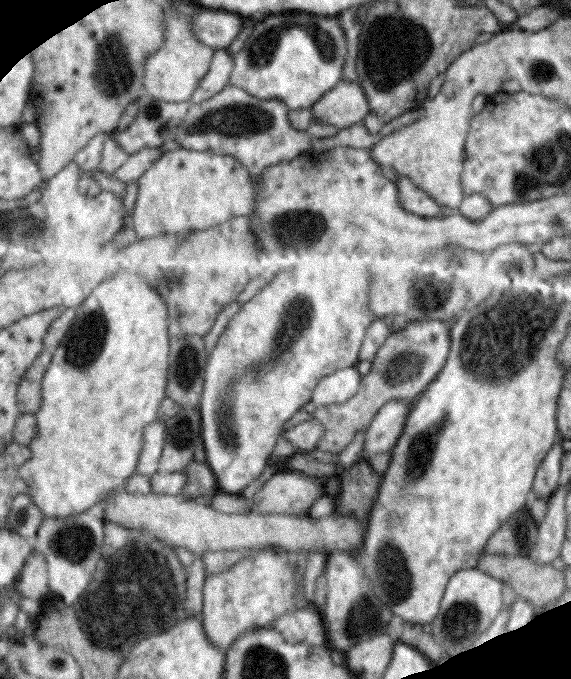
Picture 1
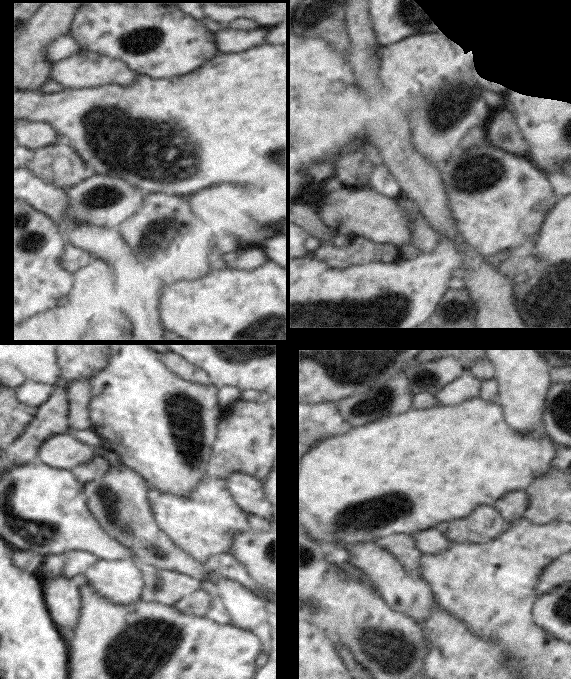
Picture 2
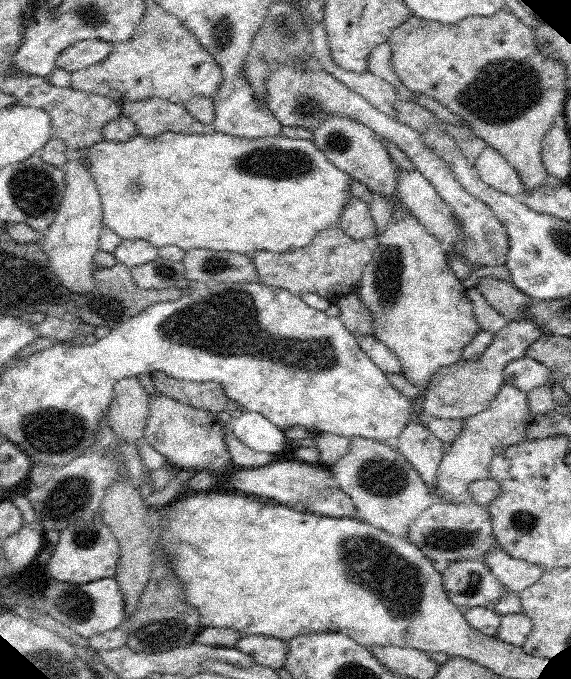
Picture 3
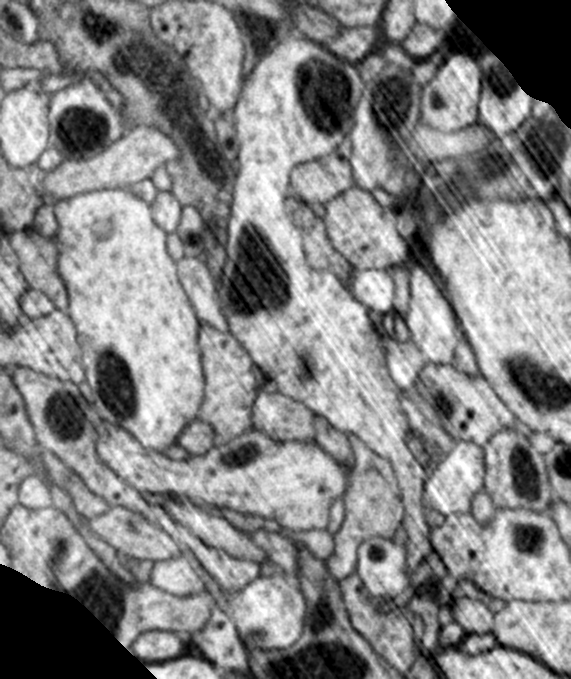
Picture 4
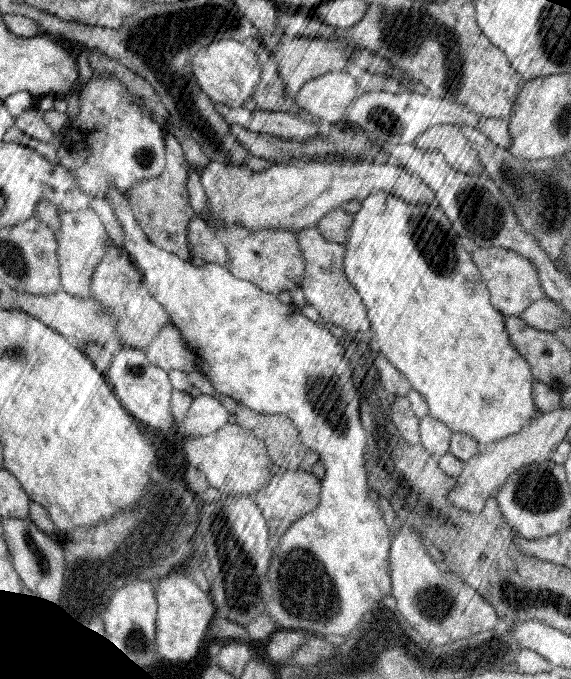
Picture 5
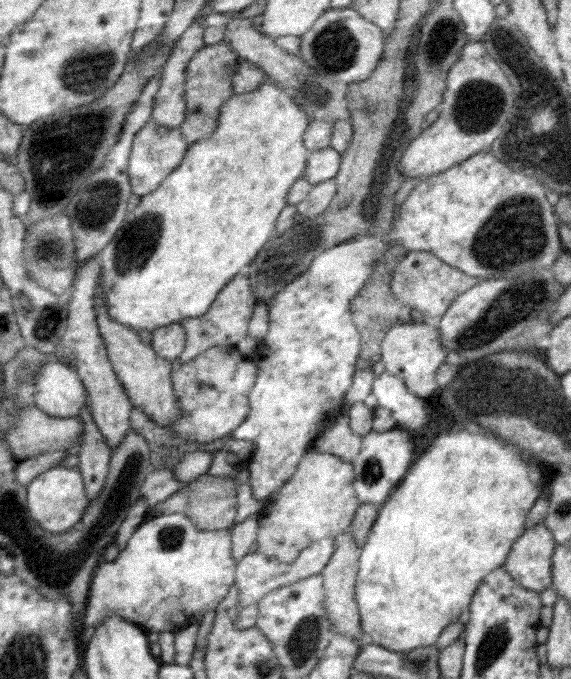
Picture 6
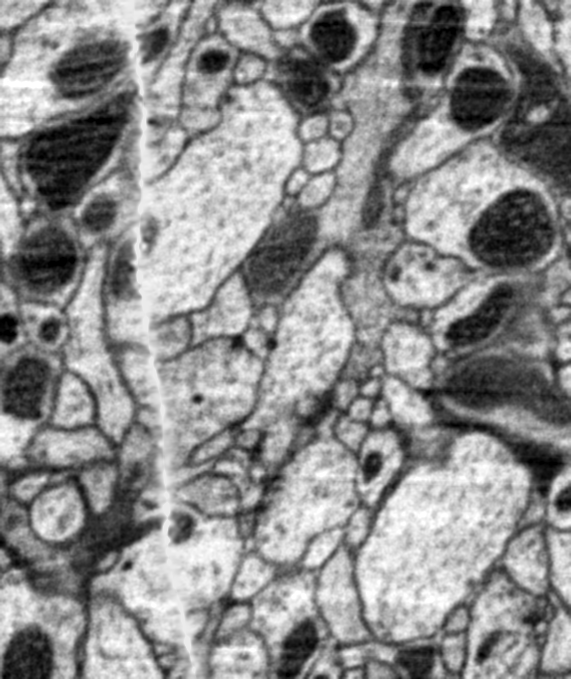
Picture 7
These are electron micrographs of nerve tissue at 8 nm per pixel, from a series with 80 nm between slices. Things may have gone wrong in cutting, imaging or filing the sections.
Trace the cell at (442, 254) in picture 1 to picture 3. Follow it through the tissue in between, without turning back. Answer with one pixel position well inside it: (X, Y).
(386, 491)

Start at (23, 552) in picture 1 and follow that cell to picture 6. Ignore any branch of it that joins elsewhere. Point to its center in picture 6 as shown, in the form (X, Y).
(292, 11)

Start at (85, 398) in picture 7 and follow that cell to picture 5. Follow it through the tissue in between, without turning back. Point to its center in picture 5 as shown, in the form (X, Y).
(324, 102)

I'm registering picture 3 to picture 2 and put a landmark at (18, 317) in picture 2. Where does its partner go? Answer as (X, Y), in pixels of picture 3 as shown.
(549, 449)

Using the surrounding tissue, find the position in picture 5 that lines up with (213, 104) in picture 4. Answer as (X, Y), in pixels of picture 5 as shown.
(414, 549)

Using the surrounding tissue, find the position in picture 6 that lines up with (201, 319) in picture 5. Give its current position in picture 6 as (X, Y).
(297, 426)

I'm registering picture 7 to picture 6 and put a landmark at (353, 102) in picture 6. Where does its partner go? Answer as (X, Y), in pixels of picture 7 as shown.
(352, 93)

